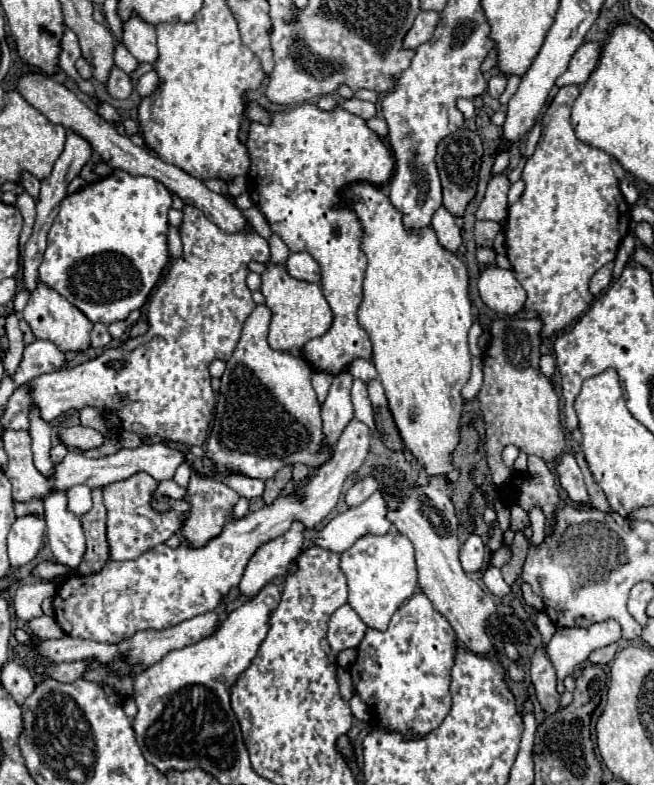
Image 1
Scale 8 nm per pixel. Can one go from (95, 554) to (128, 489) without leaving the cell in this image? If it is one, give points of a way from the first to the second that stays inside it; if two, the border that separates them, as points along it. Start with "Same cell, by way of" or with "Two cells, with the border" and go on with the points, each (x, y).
Two cells, with the border (102, 488), (103, 502), (106, 506), (107, 511), (106, 537), (109, 547), (109, 560)

